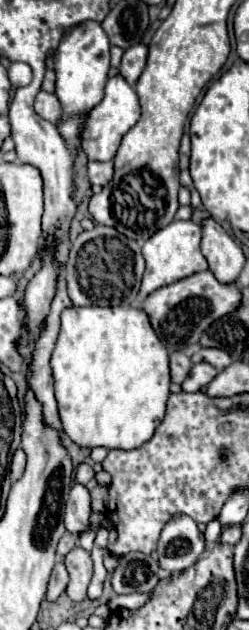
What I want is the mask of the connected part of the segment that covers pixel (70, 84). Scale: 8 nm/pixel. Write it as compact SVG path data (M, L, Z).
M84 21L72 31L64 35L60 41L56 55L54 55L54 69L56 69L56 97L62 103L62 117L58 121L60 135L66 139L68 149L74 149L80 145L78 135L80 135L80 125L84 113L88 113L94 105L100 103L104 97L104 85L108 79L108 69L110 69L110 43L108 37L98 21Z

